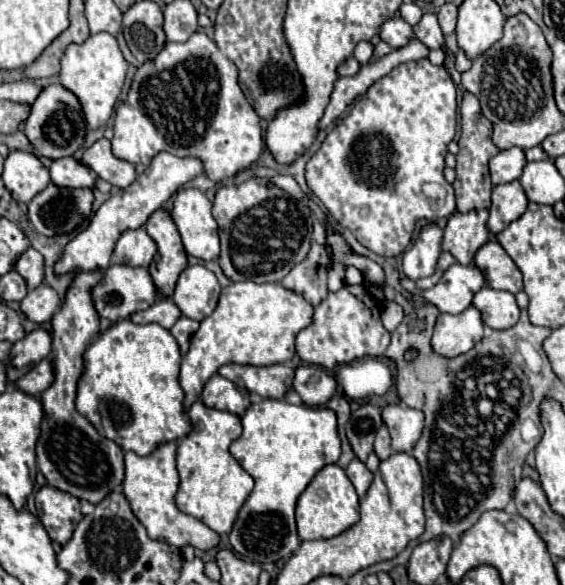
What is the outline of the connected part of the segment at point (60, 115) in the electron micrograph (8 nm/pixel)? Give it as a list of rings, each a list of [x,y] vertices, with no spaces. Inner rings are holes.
[[[60,83],[46,85],[30,107],[24,133],[30,139],[30,143],[36,147],[36,151],[44,157],[60,159],[74,155],[86,141],[86,121],[78,97]]]

